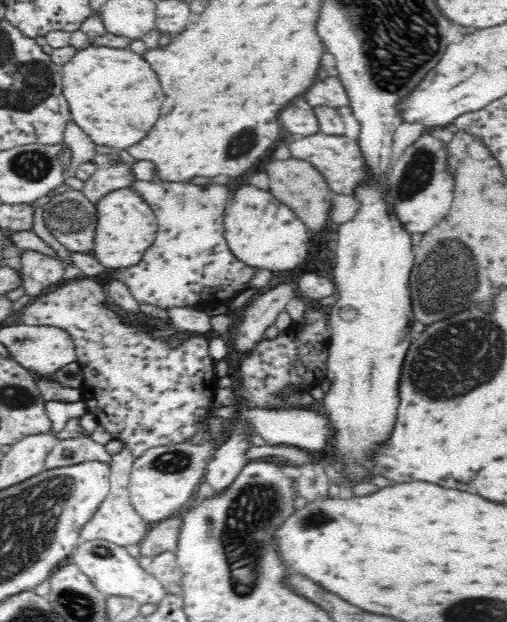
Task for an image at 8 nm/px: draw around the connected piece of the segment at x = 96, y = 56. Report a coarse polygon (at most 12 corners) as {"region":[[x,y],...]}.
{"region":[[90,45],[61,66],[73,120],[128,150],[160,116],[150,63]]}

